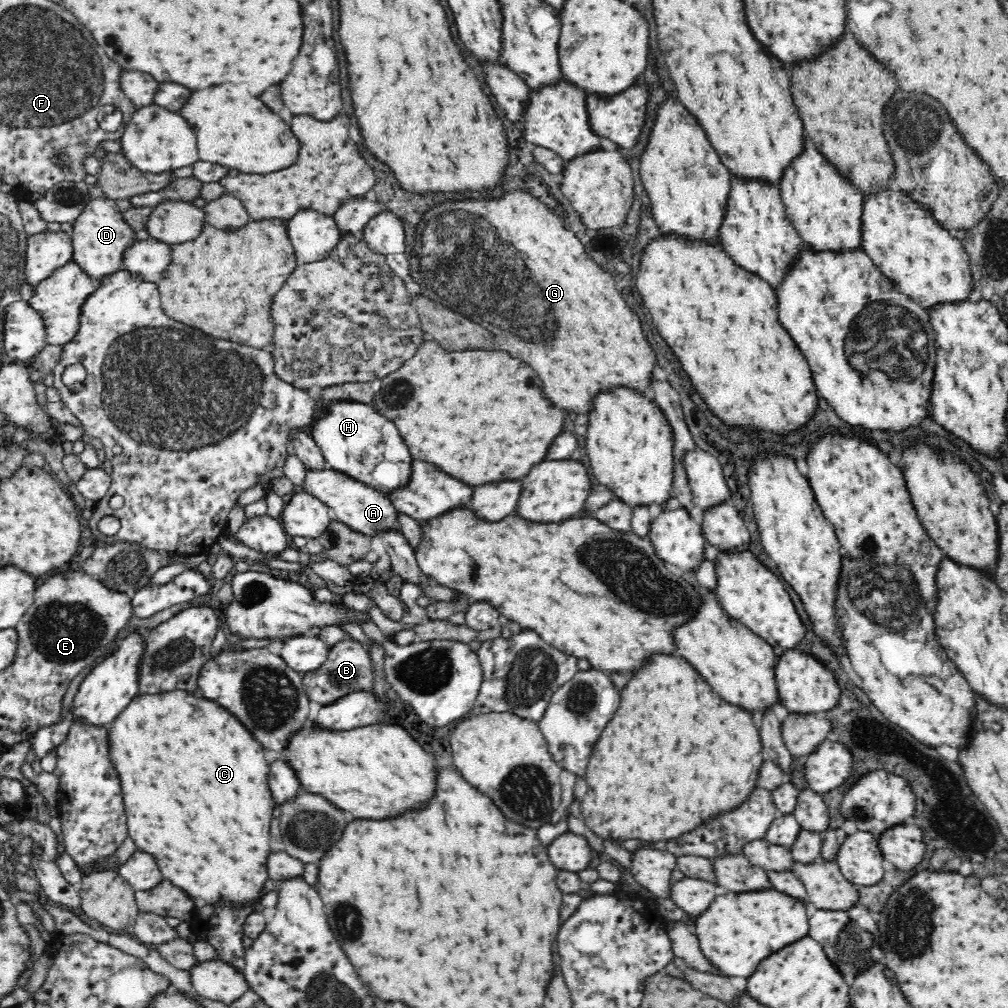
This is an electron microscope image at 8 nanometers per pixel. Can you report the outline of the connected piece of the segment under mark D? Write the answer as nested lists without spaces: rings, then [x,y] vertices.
[[[94,199],[73,223],[69,234],[73,238],[73,261],[81,265],[94,278],[94,281],[105,279],[116,272],[125,270],[125,256],[130,247],[138,242],[136,231],[130,226],[124,213],[120,212],[115,200]]]

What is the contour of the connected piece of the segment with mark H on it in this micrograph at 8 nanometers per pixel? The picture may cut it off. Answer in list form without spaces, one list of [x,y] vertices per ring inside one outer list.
[[[330,402],[329,415],[320,414],[310,435],[325,456],[328,468],[382,493],[409,487],[413,478],[412,454],[398,428],[374,407],[351,402]]]

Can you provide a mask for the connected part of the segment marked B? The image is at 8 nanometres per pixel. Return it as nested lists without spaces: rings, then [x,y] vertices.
[[[354,639],[342,640],[334,648],[329,650],[326,662],[316,670],[303,673],[306,693],[312,702],[318,702],[322,706],[336,703],[338,699],[356,694],[356,692],[367,695],[372,694],[374,689],[374,668],[370,652],[365,644]]]

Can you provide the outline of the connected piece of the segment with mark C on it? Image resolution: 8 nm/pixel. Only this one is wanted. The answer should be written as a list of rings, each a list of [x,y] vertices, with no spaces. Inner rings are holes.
[[[168,692],[154,696],[136,697],[125,711],[118,716],[116,722],[108,726],[110,739],[110,755],[122,776],[122,790],[124,790],[124,804],[127,810],[127,820],[130,837],[136,843],[140,851],[150,852],[156,856],[158,866],[174,886],[182,888],[192,900],[202,900],[204,904],[220,906],[220,904],[234,904],[226,906],[224,910],[238,911],[250,910],[259,912],[263,909],[261,900],[266,894],[264,884],[271,880],[268,872],[268,856],[272,854],[272,834],[270,834],[270,820],[276,806],[276,800],[272,798],[270,786],[268,786],[268,760],[262,750],[262,746],[250,736],[250,732],[224,708],[204,698],[200,700],[188,692]]]

